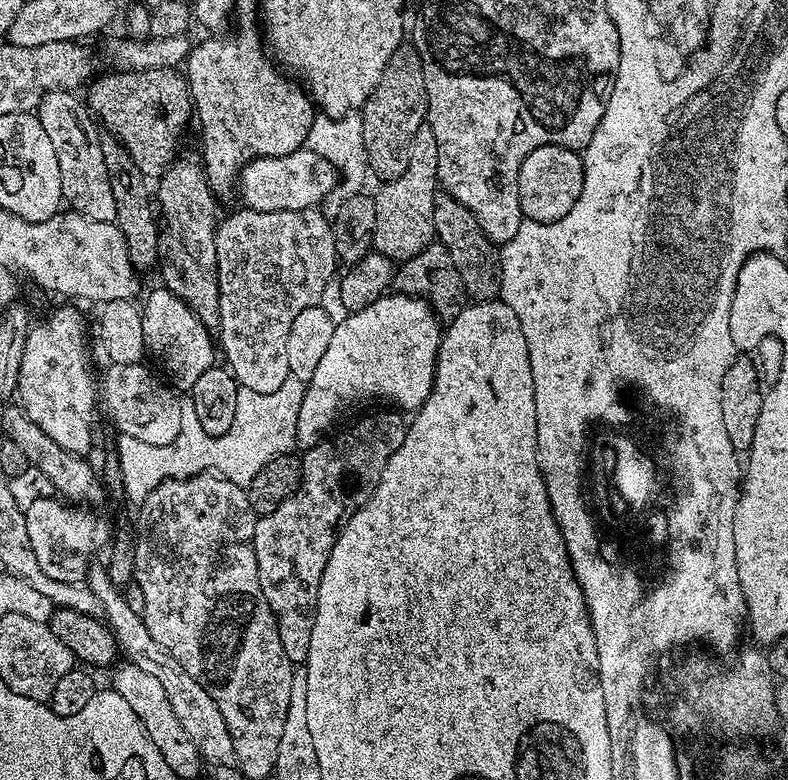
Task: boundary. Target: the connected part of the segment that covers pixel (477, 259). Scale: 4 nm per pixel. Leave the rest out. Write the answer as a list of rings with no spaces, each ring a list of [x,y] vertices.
[[[443,190],[437,191],[434,198],[434,230],[435,239],[450,254],[450,262],[454,262],[454,270],[458,270],[462,278],[462,286],[466,290],[469,301],[479,302],[481,300],[494,300],[500,295],[502,286],[502,270],[500,269],[500,254],[497,245],[493,244],[490,238],[478,226],[478,218],[462,206]]]

